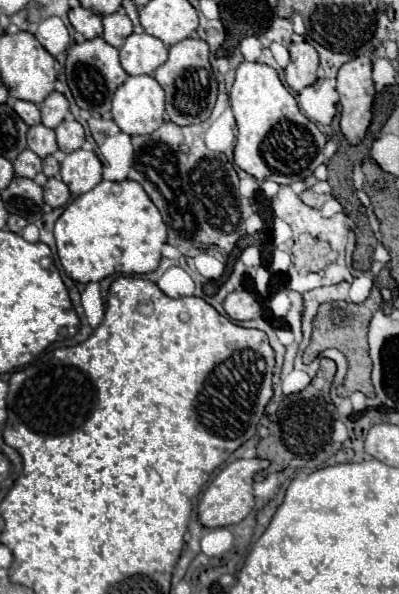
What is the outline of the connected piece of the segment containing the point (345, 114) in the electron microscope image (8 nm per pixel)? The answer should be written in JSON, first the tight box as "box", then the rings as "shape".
{"box":[337,56,372,144],"shape":[[[358,56],[346,62],[337,74],[338,94],[342,104],[340,130],[350,144],[360,144],[372,120],[372,62],[368,56]]]}

